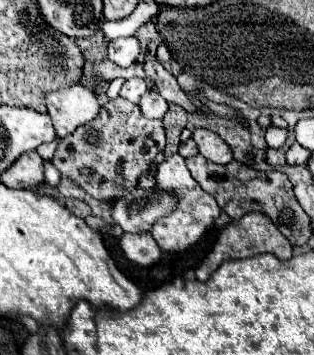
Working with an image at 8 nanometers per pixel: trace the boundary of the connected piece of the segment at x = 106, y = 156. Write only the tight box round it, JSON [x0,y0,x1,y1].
[53,99,165,201]

